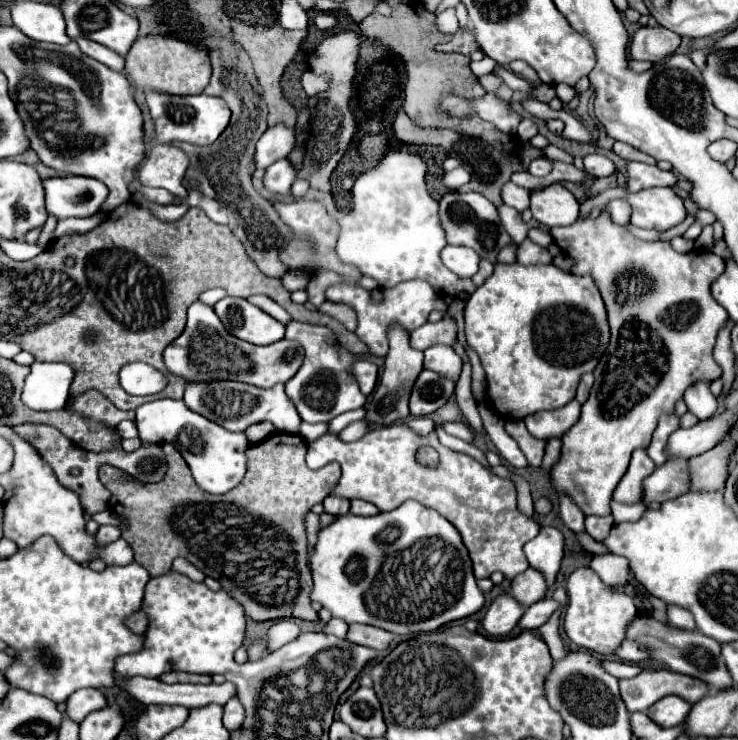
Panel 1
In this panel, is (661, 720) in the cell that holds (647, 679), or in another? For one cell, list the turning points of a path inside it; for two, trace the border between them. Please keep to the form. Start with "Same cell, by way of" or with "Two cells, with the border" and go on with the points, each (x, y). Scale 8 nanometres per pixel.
Two cells, with the border (646, 711), (652, 704), (658, 702), (660, 698), (669, 695), (680, 696), (680, 698), (693, 705)

